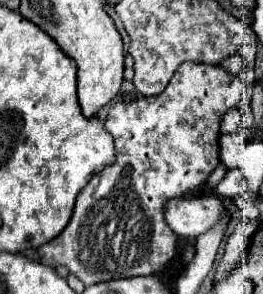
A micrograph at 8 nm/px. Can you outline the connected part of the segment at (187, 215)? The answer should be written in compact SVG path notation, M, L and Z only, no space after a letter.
M194 194L172 198L164 204L164 220L170 228L188 240L196 240L212 228L222 216L222 204L212 194Z

